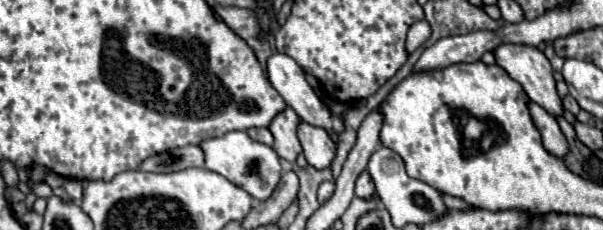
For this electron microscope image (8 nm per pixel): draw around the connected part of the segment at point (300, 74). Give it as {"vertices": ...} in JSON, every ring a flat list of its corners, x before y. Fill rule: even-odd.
{"vertices":[[280,52,272,54,266,62,266,78,304,122,336,134,344,128,342,116,334,116,330,108,320,102,316,92,304,80,304,70,290,56]]}

